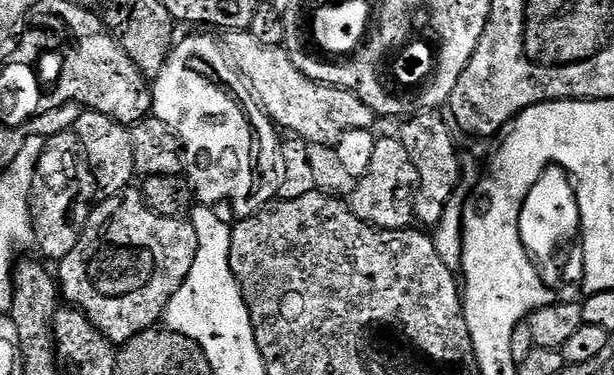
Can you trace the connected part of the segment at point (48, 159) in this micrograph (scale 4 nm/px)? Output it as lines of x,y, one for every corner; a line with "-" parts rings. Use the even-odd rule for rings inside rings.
73,130
65,131
54,131
46,139
45,149
39,158
39,166
35,170
35,182
29,203
36,249
41,250
40,255
46,261
53,260
53,262
67,258
67,254
75,250
85,229
85,223
89,220
91,205
94,203
93,196
95,197
93,176
67,176
67,170
65,170
65,164
69,158
67,150
75,146
73,140
77,134

